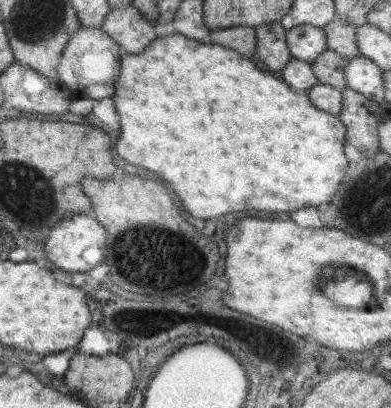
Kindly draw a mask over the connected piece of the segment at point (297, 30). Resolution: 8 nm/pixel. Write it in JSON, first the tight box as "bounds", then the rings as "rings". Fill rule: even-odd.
{"bounds":[285,25,326,62],"rings":[[[299,25],[285,33],[289,54],[297,60],[311,62],[326,49],[326,38],[322,29]]]}

